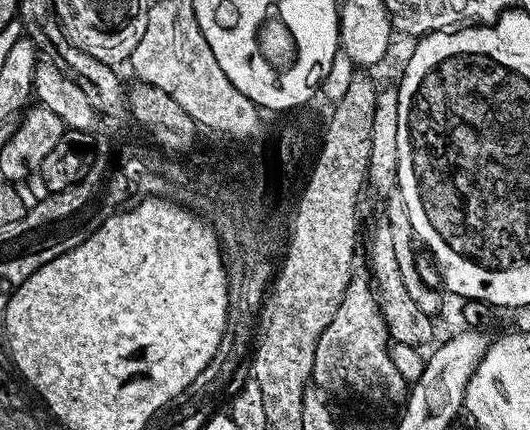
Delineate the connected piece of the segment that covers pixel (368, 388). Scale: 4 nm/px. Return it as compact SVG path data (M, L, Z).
M352 274L345 297L341 297L341 305L333 313L333 321L325 325L325 333L317 341L311 377L314 386L327 393L348 387L355 395L372 395L399 405L407 398L409 384L393 363L387 326L379 311L372 280L359 274Z

